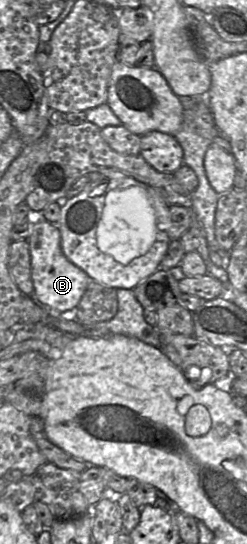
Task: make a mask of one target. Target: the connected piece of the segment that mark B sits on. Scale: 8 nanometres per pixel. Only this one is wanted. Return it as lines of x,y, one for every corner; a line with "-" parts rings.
45,219
40,220
34,225
33,233
28,241
34,285
32,297
40,305
48,305
60,314
75,309
93,280
64,255
59,228

